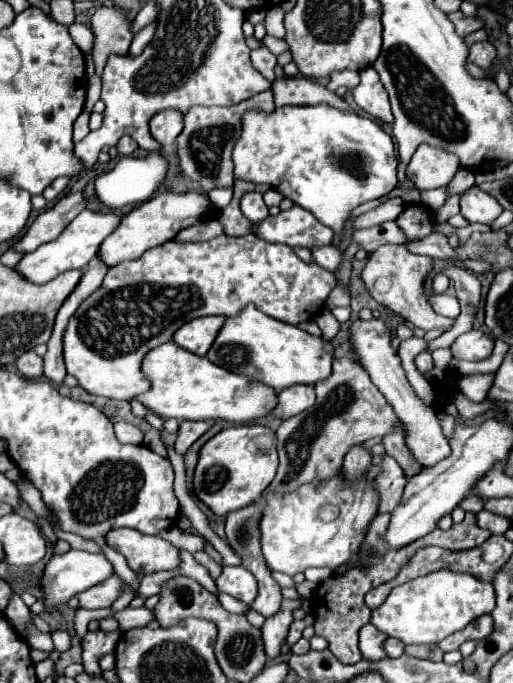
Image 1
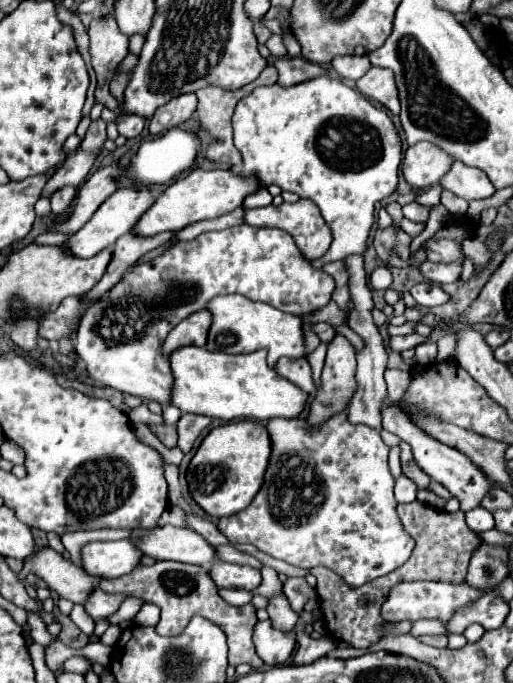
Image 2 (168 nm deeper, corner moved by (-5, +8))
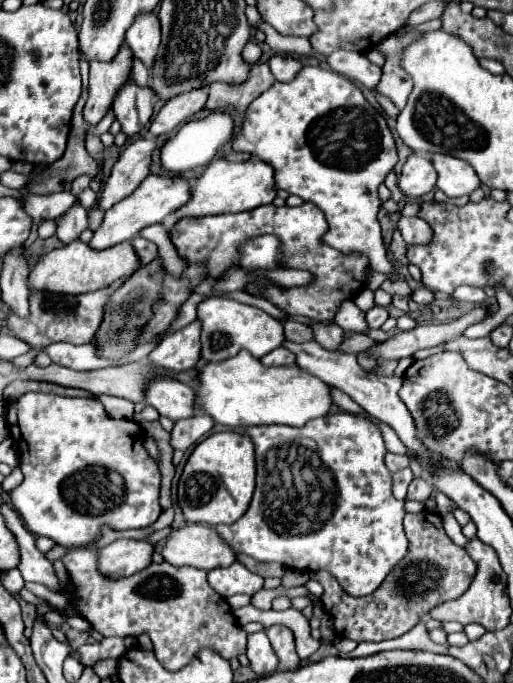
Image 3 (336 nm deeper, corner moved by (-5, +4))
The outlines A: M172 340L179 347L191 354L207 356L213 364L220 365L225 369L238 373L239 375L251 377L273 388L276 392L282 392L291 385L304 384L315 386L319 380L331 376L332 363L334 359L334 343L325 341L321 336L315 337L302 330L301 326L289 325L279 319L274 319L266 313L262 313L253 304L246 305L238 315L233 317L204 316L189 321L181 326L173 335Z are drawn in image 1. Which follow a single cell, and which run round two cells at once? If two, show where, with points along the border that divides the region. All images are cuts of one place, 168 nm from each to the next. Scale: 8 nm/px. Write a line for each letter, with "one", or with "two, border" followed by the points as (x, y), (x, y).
A: two, border (226, 318), (206, 351), (206, 355)

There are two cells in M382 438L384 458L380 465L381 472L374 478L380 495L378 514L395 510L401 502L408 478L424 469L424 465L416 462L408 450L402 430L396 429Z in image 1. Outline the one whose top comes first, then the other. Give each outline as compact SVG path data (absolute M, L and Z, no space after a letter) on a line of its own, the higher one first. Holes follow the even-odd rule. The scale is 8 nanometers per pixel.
M394 430L391 434L382 437L382 445L384 453L389 458L394 459L407 478L412 477L414 474L419 474L420 470L424 469L424 465L416 462L410 450L408 450L404 432L402 430Z
M383 454L381 472L374 478L380 495L378 514L390 513L399 506L408 478L394 459Z

